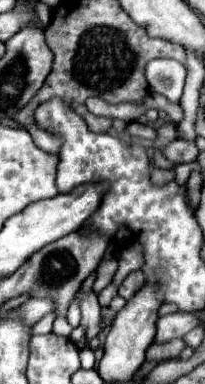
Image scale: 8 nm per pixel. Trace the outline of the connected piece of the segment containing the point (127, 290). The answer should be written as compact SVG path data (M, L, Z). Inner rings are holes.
M134 270L134 272L130 272L126 278L124 278L124 282L120 284L120 296L122 298L132 298L134 296L134 292L138 292L138 288L142 288L144 286L144 274L142 274L142 270Z

